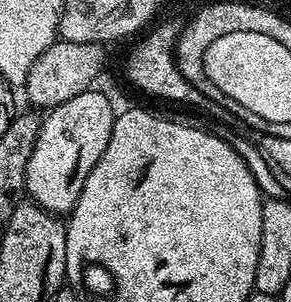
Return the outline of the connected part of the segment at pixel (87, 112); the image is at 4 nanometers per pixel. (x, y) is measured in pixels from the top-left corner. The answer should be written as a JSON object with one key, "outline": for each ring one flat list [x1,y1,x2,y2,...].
{"outline":[[96,91,78,94,43,117,30,162,26,166,24,192,32,203,46,212,71,213,78,202,78,194,82,194,82,186,86,186,86,178,90,178,90,170,98,166,98,158,102,158,106,150,106,142,110,142,114,111,111,102]]}

